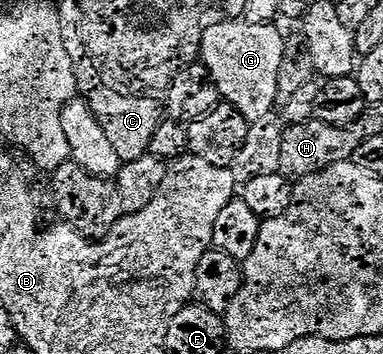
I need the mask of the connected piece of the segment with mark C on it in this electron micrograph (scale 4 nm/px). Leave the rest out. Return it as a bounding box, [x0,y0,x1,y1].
[77,76,163,165]

